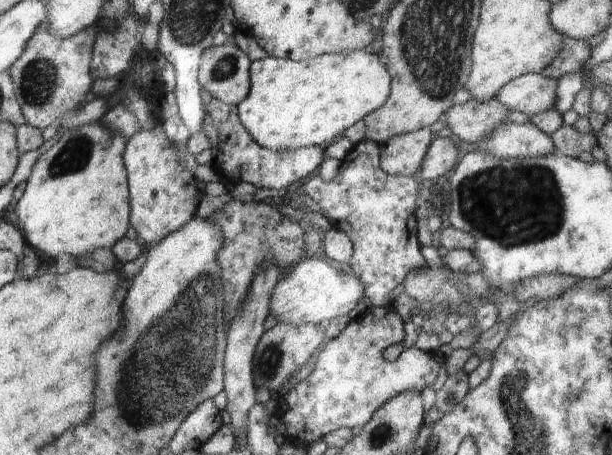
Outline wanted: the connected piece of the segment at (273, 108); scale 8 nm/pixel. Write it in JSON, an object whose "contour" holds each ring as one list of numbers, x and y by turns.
{"contour":[[368,48,346,54,326,53,302,62,268,55,251,63,249,77,251,87,248,96,237,106,239,119,260,147,273,151,328,145,334,137,343,135,346,129,380,109,388,100,392,83,392,77,380,57]]}

